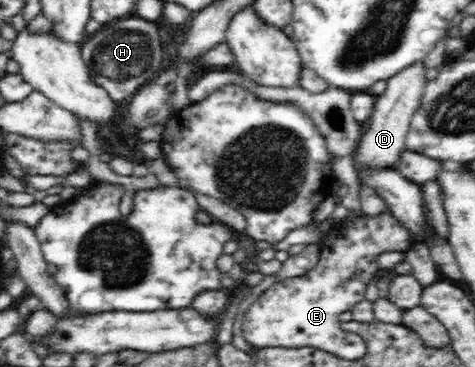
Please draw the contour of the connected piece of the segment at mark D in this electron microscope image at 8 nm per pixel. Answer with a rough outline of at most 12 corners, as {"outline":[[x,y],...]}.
{"outline":[[423,59],[386,79],[353,156],[358,186],[396,165],[424,95]]}

